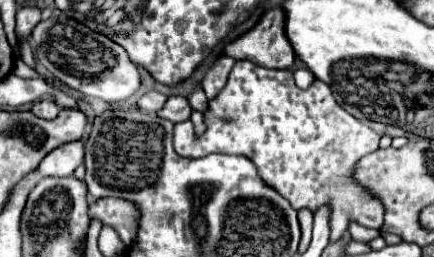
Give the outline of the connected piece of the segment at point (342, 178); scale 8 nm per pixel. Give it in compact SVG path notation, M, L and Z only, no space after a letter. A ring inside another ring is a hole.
M236 61L228 83L224 85L222 93L210 101L210 109L204 113L206 115L206 123L208 129L204 135L196 135L194 127L190 127L190 121L184 123L176 123L174 125L174 149L178 155L182 157L204 157L210 153L238 153L238 155L246 155L260 171L260 153L290 153L284 157L278 157L276 161L266 161L266 169L262 173L262 179L274 187L282 197L286 197L290 201L290 205L294 209L298 207L310 207L312 211L316 211L322 203L326 203L326 199L330 199L330 203L334 203L334 219L330 219L330 239L336 241L342 237L342 233L348 229L348 221L354 219L364 227L370 229L380 229L384 223L384 207L382 201L376 199L376 195L372 195L366 187L362 187L356 179L354 179L354 169L356 163L378 149L378 141L380 135L376 131L372 131L370 127L366 127L364 123L360 123L358 119L354 119L348 111L344 111L330 87L322 81L314 81L306 91L298 89L292 77L292 71L278 71L278 69L264 69L254 65L252 61ZM308 153L326 153L326 161L316 161L316 157L308 155Z

